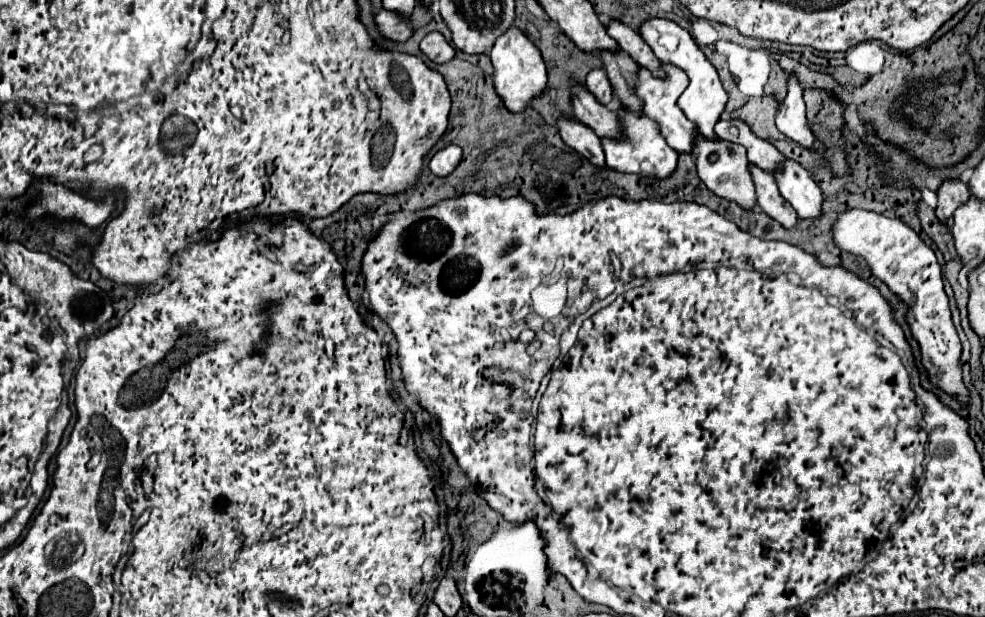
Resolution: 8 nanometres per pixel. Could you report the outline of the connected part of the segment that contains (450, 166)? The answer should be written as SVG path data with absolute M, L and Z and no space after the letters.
M451 144L451 146L439 150L439 152L431 158L429 170L431 170L435 176L445 178L445 176L449 176L449 174L459 166L459 162L461 162L461 148L455 146L455 144Z

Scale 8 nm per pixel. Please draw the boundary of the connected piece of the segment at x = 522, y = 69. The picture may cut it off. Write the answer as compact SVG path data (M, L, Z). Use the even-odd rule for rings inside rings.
M509 28L501 38L497 38L491 54L489 54L491 62L493 62L493 86L497 96L503 100L505 108L509 112L523 112L531 106L531 102L539 96L543 96L545 88L547 88L547 70L545 70L545 62L543 56L539 52L539 48L519 30L519 28Z

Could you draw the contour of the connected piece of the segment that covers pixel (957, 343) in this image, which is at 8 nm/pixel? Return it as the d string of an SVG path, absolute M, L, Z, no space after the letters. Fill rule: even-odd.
M855 208L855 210L847 210L843 212L835 226L833 226L833 234L835 234L835 244L845 250L845 252L851 252L851 254L861 254L869 266L871 266L871 272L873 276L877 276L881 282L885 282L889 286L889 290L901 300L907 304L907 314L905 314L905 320L909 324L909 330L911 330L911 336L917 340L919 344L919 350L921 350L921 364L923 368L927 370L927 378L933 386L941 388L947 396L953 396L961 402L961 406L969 406L969 388L965 386L963 382L963 376L961 376L961 340L959 340L959 334L951 322L951 310L949 310L949 298L943 290L943 280L941 280L941 266L937 262L937 256L935 252L907 226L903 224L901 220L891 220L891 218L885 218L881 214L875 214L875 212L869 212L869 210L861 210L861 208Z

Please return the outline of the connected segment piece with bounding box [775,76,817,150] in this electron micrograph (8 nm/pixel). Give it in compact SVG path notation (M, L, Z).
M789 76L787 80L787 98L777 114L777 128L795 144L807 150L815 150L815 136L811 128L807 128L805 118L805 102L803 102L803 90L795 76Z

